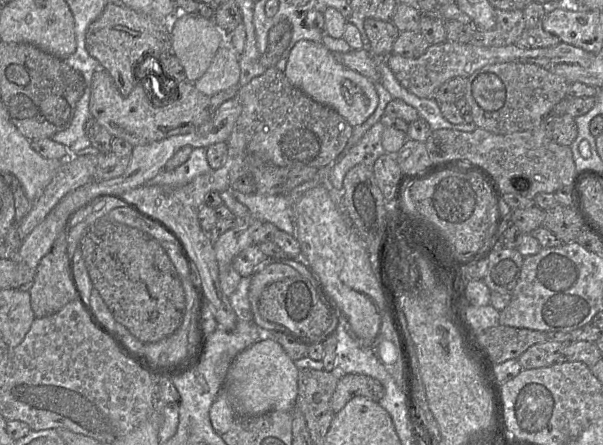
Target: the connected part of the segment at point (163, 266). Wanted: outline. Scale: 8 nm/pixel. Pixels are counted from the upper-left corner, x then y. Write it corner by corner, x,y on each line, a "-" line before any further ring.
104,216
88,227
79,246
93,287
118,323
145,343
160,341
177,330
185,313
185,292
177,270
156,239

